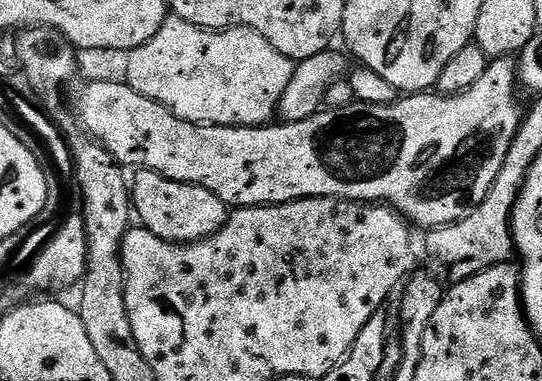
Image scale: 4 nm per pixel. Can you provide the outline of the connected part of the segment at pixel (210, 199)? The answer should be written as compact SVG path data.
M138 169L131 178L131 197L140 225L168 242L198 242L223 228L227 207L219 196L202 186L188 186L159 176L150 170Z

